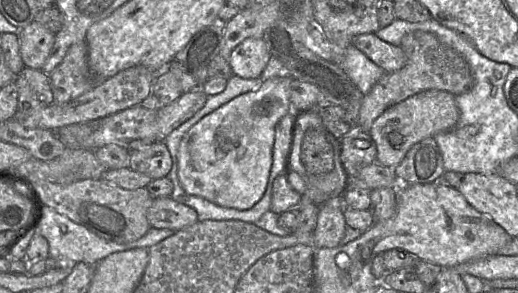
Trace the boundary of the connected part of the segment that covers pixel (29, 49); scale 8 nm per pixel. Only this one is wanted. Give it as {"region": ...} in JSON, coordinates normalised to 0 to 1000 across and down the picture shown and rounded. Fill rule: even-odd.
{"region":[[[66,72],[41,99],[35,133],[48,229],[79,239],[104,157],[106,116]]]}

